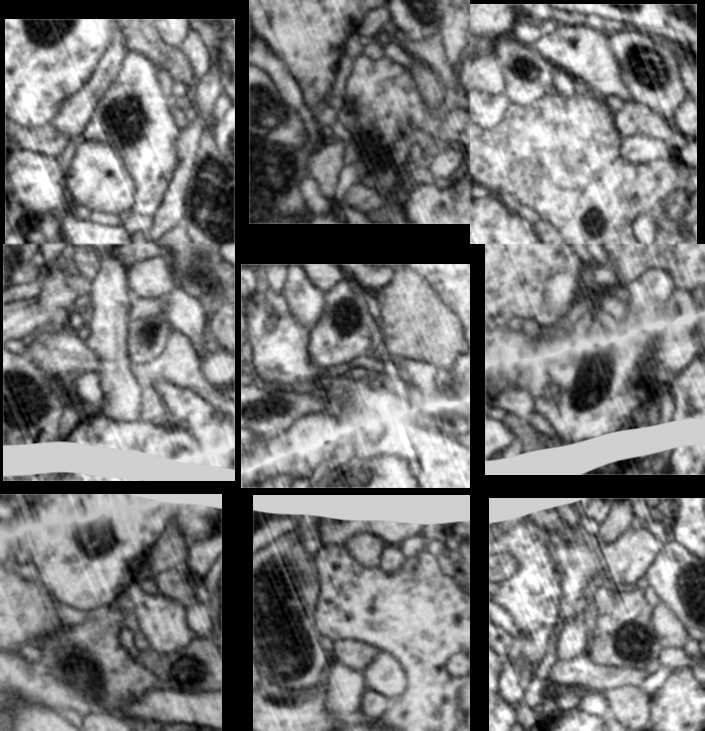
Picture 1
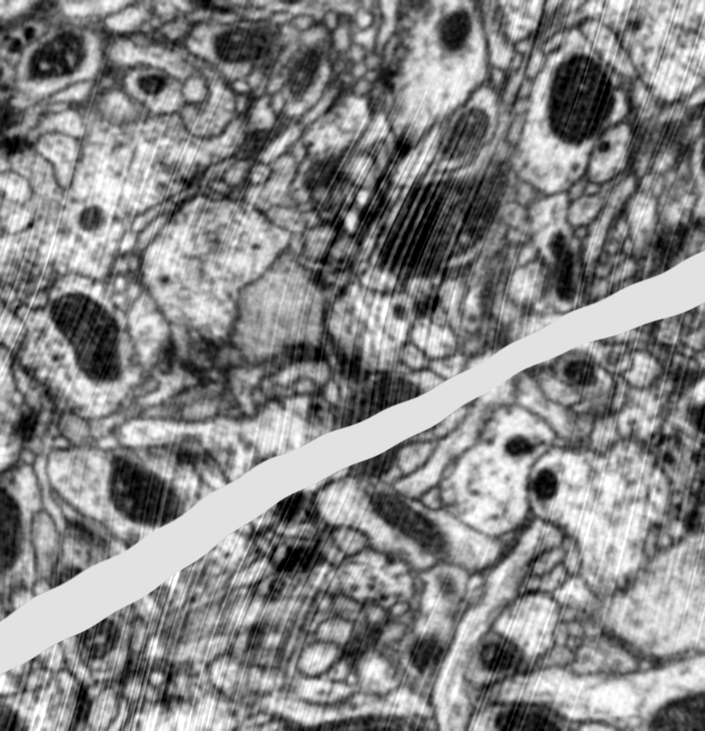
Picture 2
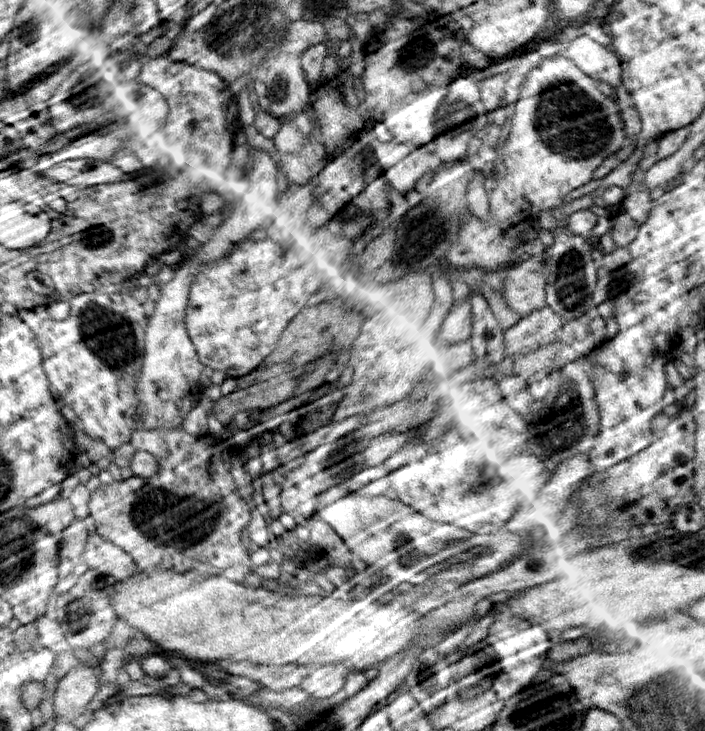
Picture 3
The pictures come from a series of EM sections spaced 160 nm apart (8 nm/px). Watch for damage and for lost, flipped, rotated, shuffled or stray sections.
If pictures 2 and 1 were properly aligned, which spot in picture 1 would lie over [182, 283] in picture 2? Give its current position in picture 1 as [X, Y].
[531, 282]

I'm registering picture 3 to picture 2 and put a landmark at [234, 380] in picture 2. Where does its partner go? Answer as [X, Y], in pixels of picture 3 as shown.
[246, 410]

